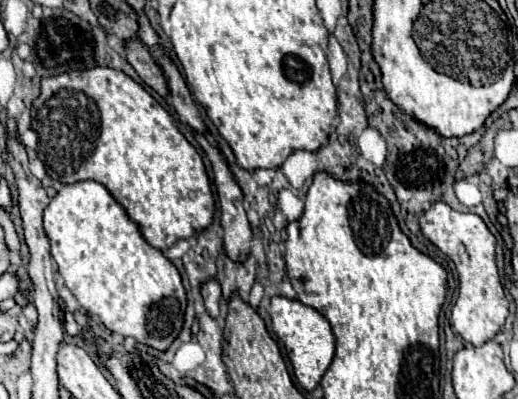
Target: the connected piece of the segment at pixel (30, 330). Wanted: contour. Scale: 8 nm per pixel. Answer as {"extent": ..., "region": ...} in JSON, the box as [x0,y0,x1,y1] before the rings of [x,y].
{"extent":[20,305,38,343],"region":[[[28,305],[28,307],[22,307],[22,315],[20,315],[20,327],[26,335],[26,339],[32,343],[34,339],[34,329],[36,329],[36,323],[38,323],[38,313],[36,313],[36,307]]]}

